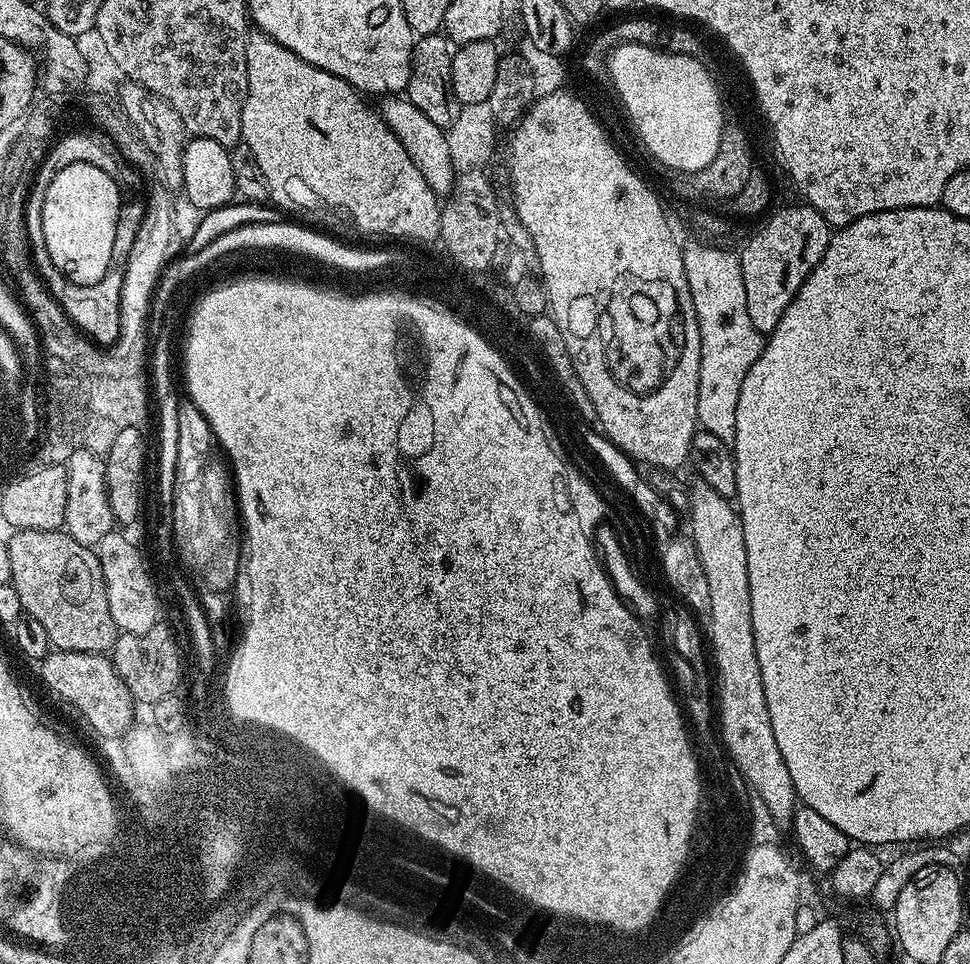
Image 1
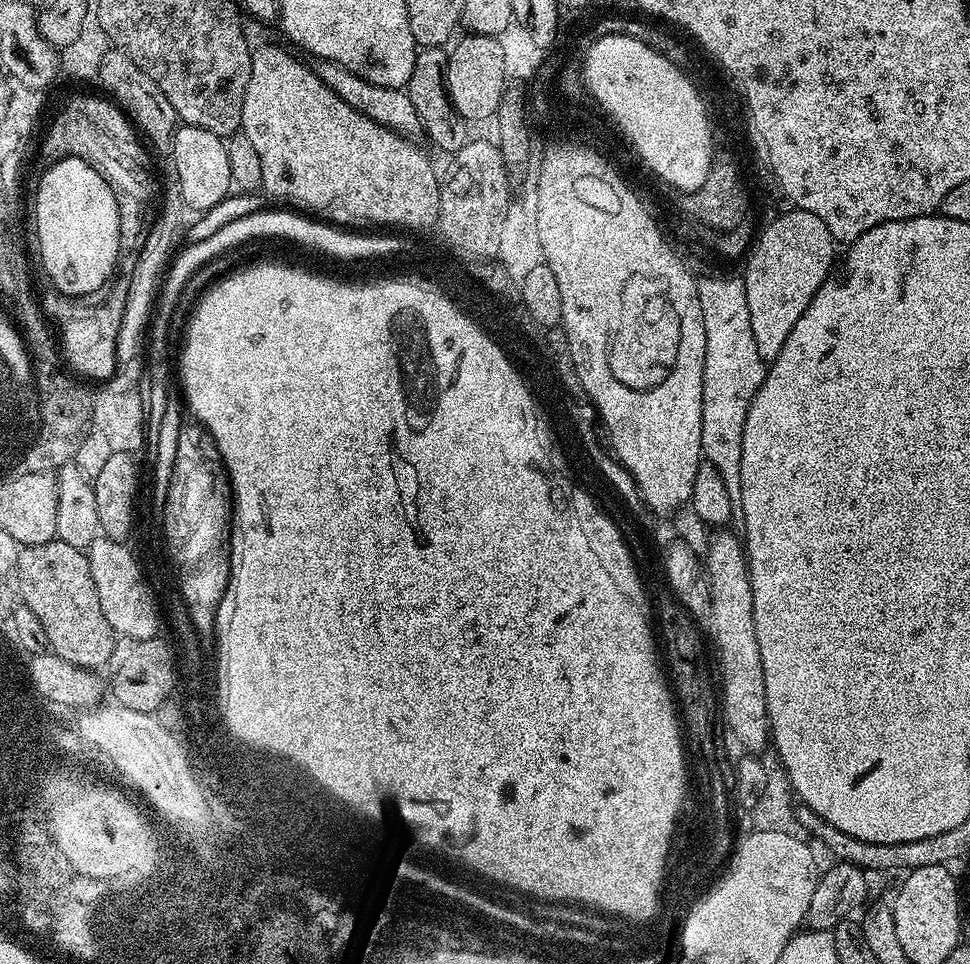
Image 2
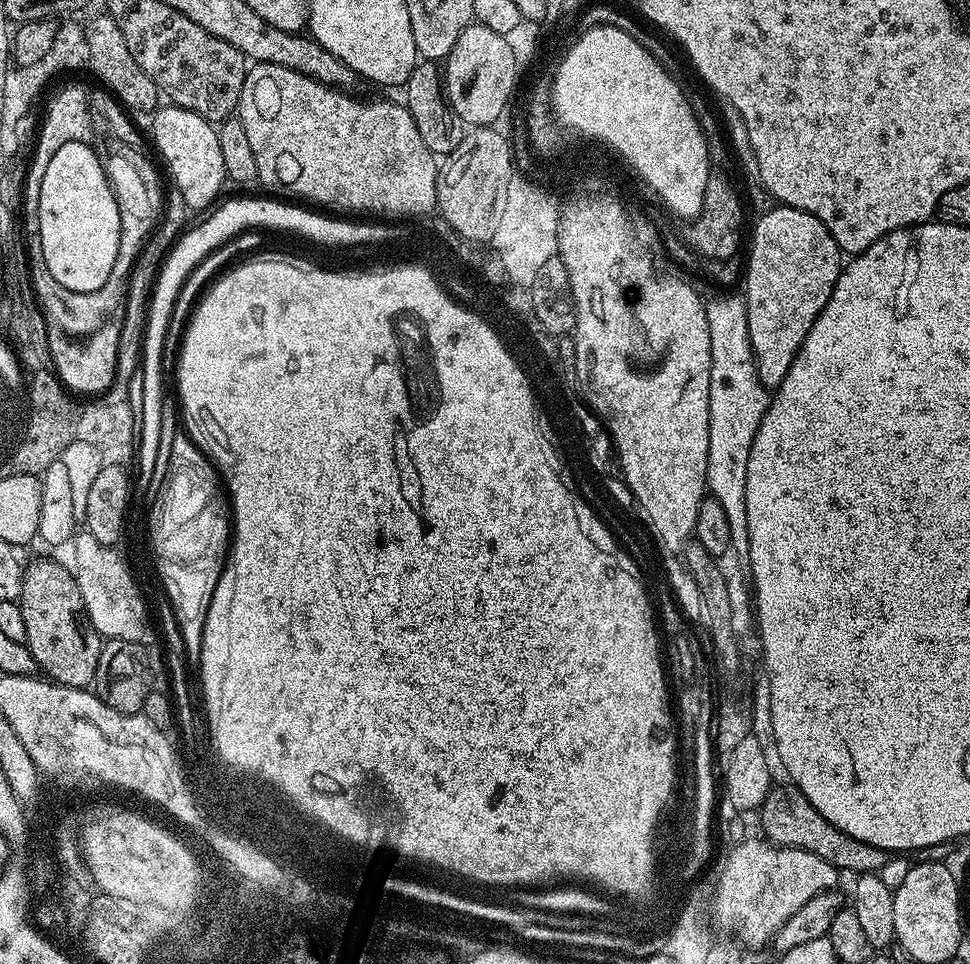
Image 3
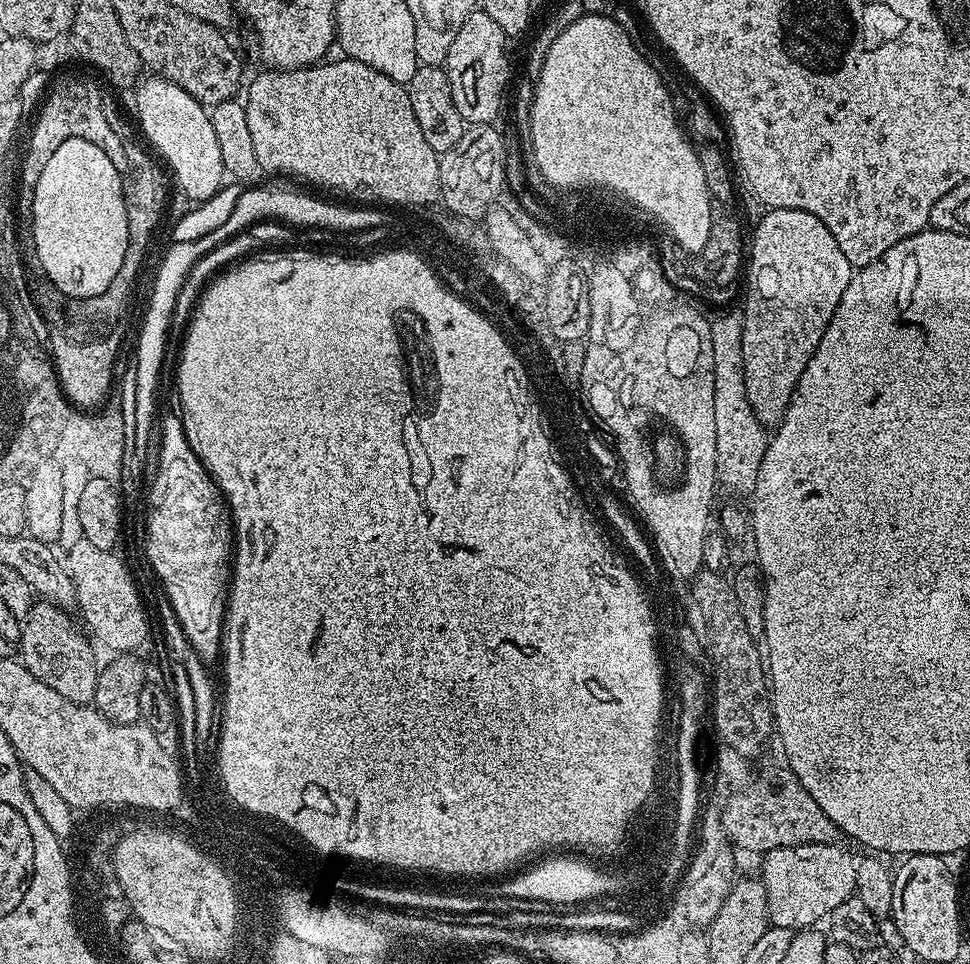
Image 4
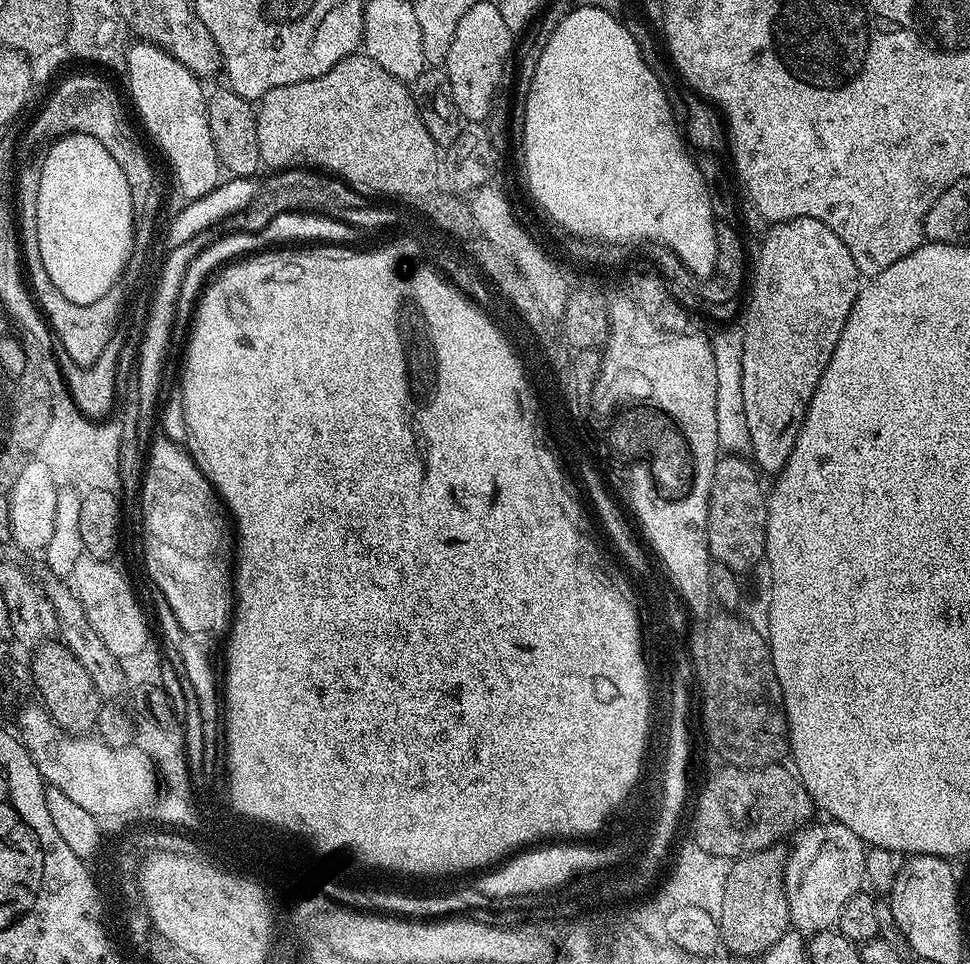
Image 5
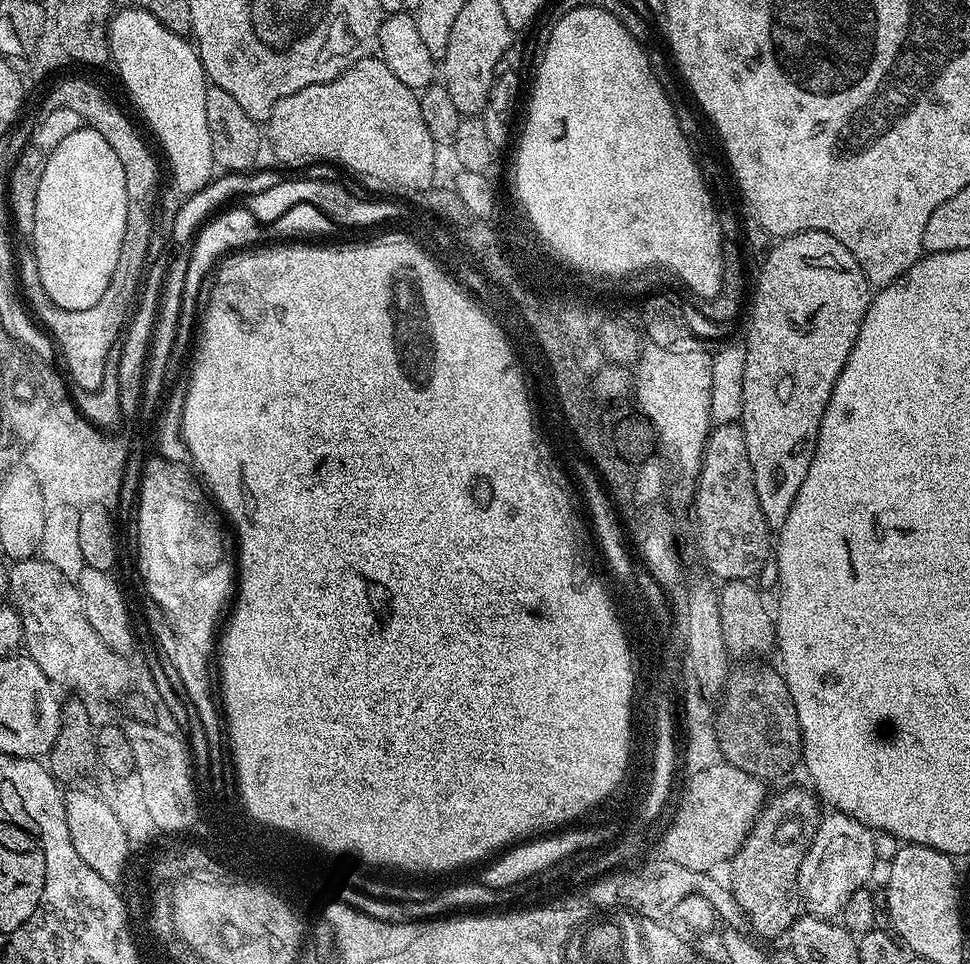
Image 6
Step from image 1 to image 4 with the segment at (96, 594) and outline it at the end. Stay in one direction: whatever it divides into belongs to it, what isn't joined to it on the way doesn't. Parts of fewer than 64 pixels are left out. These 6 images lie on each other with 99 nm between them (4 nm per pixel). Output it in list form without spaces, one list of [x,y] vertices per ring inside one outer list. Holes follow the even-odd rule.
[[[33,603],[22,620],[24,629],[18,645],[18,656],[26,670],[30,670],[34,678],[38,678],[38,682],[46,682],[50,690],[56,690],[70,702],[88,706],[96,699],[100,677],[98,664],[96,666],[97,649],[86,635],[85,629],[79,623],[76,625],[68,616],[71,615],[56,604]]]

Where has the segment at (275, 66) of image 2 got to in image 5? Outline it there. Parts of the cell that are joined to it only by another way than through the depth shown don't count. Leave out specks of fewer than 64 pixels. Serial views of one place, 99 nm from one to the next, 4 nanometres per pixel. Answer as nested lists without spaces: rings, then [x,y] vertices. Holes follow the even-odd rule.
[[[366,54],[342,58],[318,78],[270,90],[258,101],[256,125],[260,163],[265,169],[313,164],[313,169],[345,180],[348,162],[352,162],[348,158],[364,158],[364,178],[350,181],[361,196],[379,198],[384,192],[417,194],[437,186],[433,177],[442,163],[441,153],[434,138],[430,138],[430,130],[422,126],[411,87],[382,70]]]

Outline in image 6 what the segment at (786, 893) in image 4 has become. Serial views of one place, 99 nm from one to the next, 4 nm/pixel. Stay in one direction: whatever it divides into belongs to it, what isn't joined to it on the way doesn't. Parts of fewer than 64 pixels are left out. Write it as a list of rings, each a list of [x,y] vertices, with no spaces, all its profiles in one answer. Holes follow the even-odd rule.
[[[832,810],[821,819],[818,830],[812,839],[812,844],[808,847],[806,858],[802,858],[802,866],[798,870],[800,902],[807,915],[836,918],[843,913],[846,902],[850,902],[850,894],[854,894],[859,888],[865,887],[869,883],[868,879],[871,878],[872,871],[878,867],[874,842],[873,829],[867,828],[865,824],[850,818],[844,812]]]

